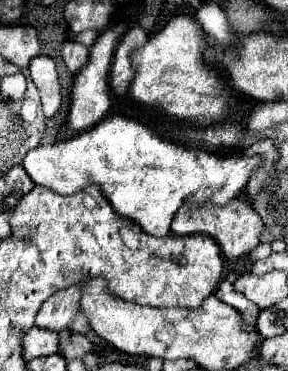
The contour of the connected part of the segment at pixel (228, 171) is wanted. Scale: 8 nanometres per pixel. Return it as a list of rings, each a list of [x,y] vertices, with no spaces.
[[[107,116],[97,126],[93,126],[93,130],[81,132],[79,136],[67,142],[37,146],[29,150],[27,156],[23,158],[23,168],[29,174],[29,178],[37,186],[45,186],[57,194],[75,194],[89,184],[101,186],[107,200],[111,200],[111,206],[115,208],[115,212],[123,218],[137,222],[151,236],[167,236],[173,214],[185,202],[199,202],[199,204],[213,202],[221,206],[233,200],[247,186],[251,172],[259,164],[261,164],[259,156],[231,156],[231,154],[219,156],[219,154],[209,154],[209,152],[177,146],[173,142],[159,138],[147,126],[135,120],[129,120],[125,116]]]

